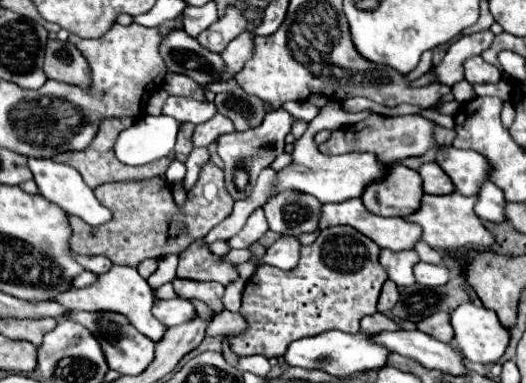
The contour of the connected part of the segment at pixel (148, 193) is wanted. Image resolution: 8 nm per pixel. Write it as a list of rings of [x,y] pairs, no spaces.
[[[207,162],[195,186],[187,192],[183,206],[177,206],[171,196],[171,184],[165,178],[111,182],[95,188],[95,198],[111,210],[113,218],[101,226],[89,226],[77,216],[69,216],[71,226],[71,250],[75,254],[103,254],[113,264],[137,266],[145,258],[165,258],[169,254],[181,254],[191,242],[203,238],[233,210],[235,200],[227,194],[223,182],[223,170],[213,162]]]

